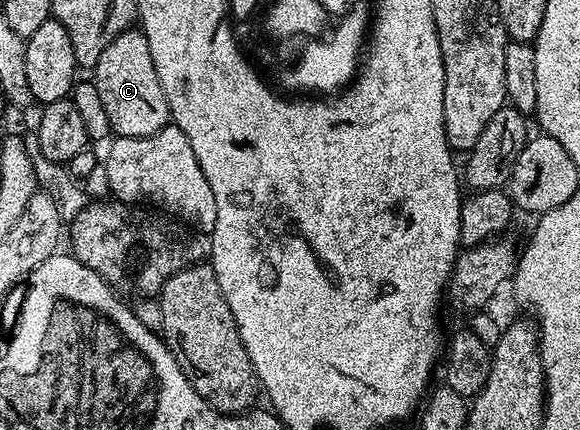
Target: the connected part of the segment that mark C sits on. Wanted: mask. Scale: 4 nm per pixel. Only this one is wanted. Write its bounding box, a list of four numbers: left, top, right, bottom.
[92,29,171,138]

